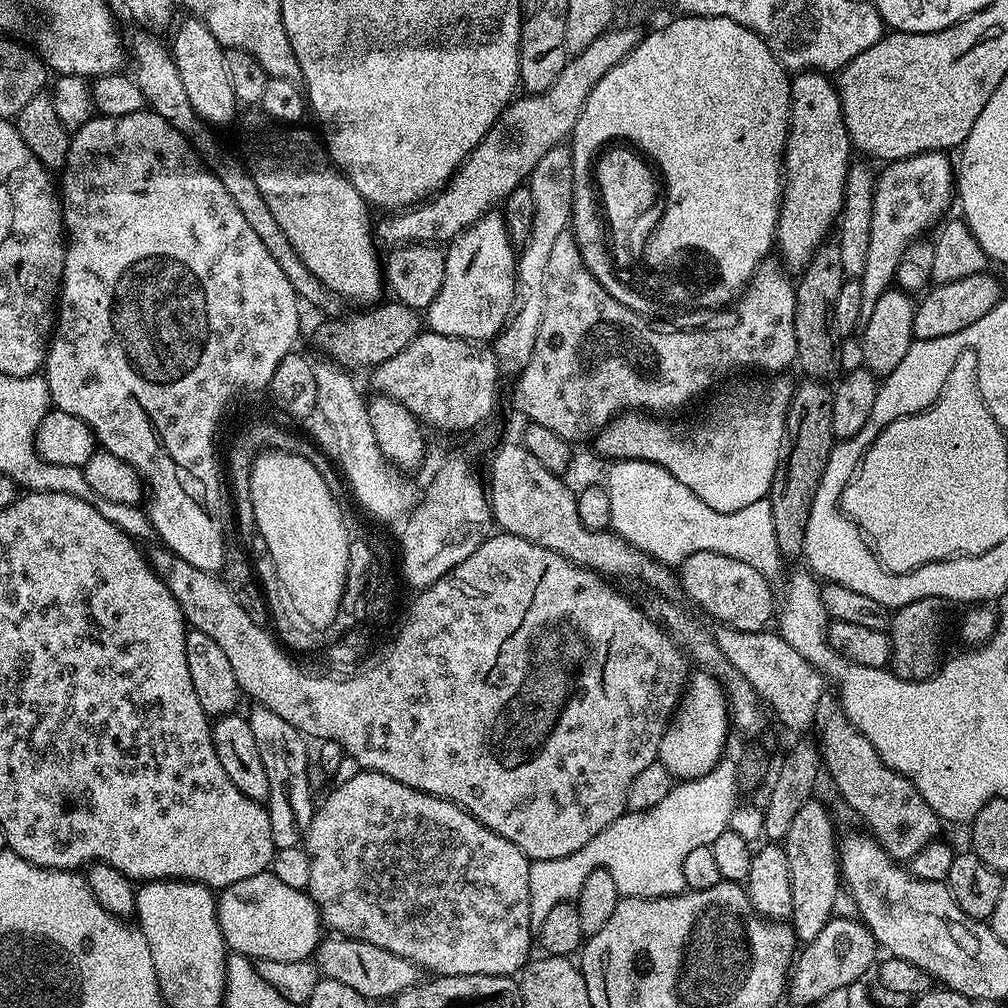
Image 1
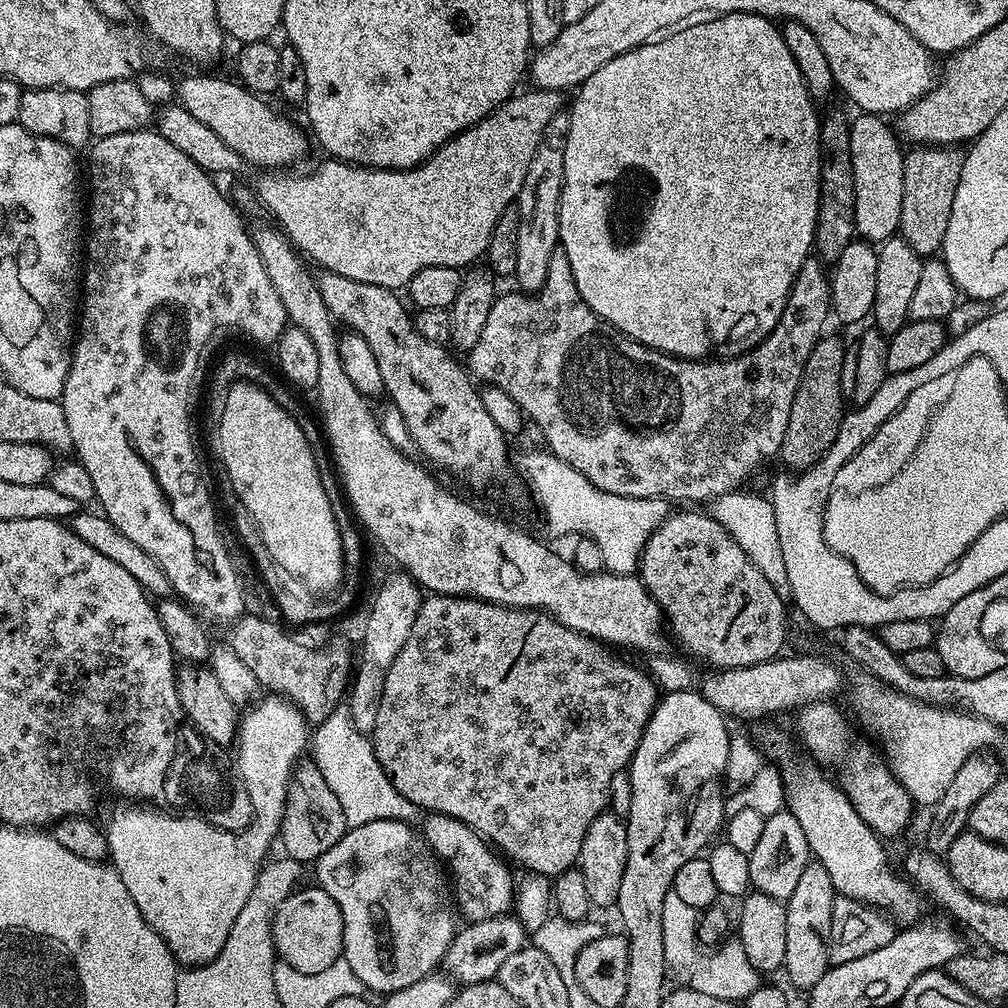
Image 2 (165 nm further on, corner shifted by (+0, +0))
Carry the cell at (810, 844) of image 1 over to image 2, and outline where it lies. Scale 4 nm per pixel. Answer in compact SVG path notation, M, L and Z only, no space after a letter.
M810 862L786 901L786 958L782 972L788 975L789 982L796 988L811 990L818 978L829 970L828 939L837 895L836 887L830 882L830 874L826 874L820 863Z

